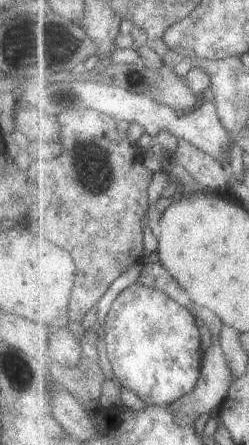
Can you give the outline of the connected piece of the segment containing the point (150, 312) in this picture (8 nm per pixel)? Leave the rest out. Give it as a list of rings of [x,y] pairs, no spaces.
[[[136,282],[113,303],[105,320],[105,327],[107,354],[117,382],[136,393],[147,406],[173,405],[198,388],[205,355],[203,332],[193,312],[178,303],[174,297],[170,297],[166,291]]]

